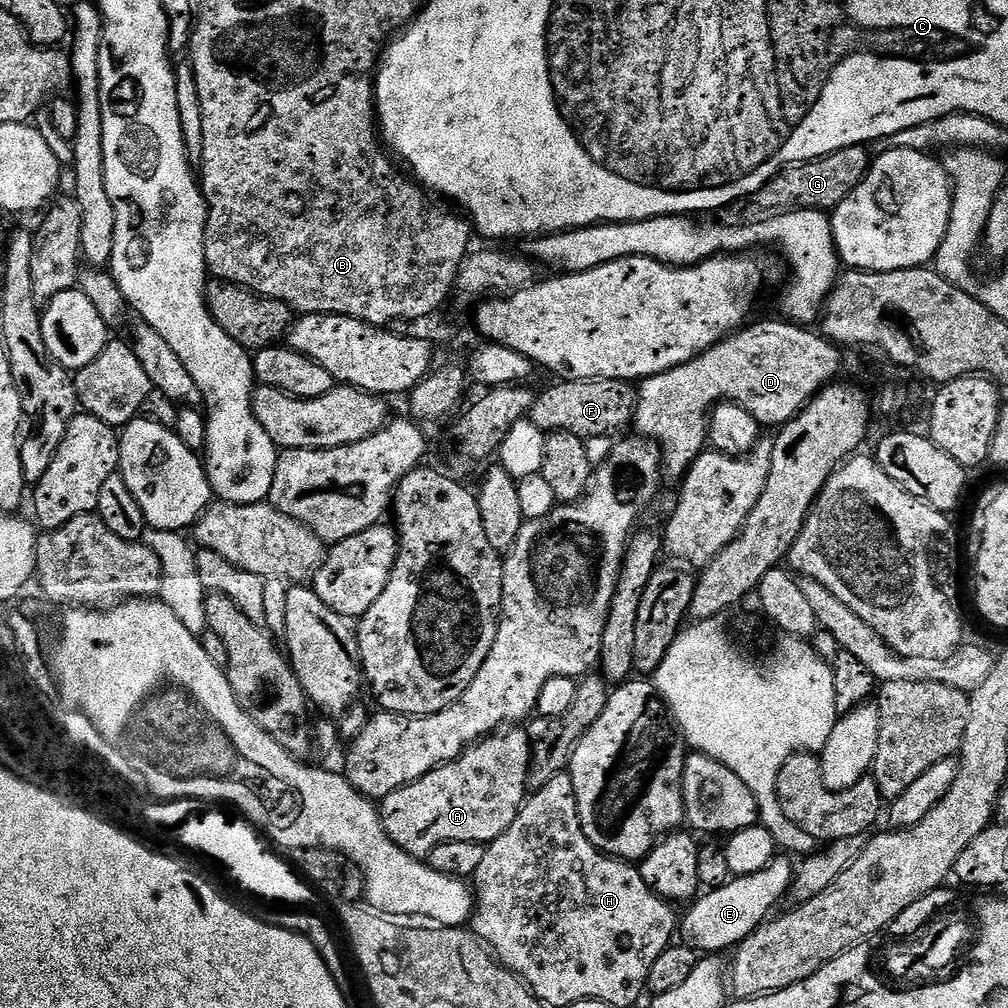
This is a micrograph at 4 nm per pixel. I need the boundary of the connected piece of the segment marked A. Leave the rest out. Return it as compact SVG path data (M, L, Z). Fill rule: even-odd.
M508 726L490 736L476 741L456 760L442 764L430 774L394 790L386 799L379 801L380 821L386 834L406 854L426 858L434 846L442 842L478 842L485 846L497 840L514 822L530 792L532 770L532 741L525 729Z

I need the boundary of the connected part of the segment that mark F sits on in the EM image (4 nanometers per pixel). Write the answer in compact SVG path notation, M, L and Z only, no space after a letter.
M566 380L556 382L553 388L536 392L536 400L528 411L527 419L531 420L538 430L545 434L569 432L588 440L591 436L602 437L615 435L616 431L628 425L635 417L635 387L625 380Z

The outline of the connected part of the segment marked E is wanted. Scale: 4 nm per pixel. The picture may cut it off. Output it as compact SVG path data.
M784 854L777 855L758 874L746 874L728 881L721 888L705 891L691 901L688 913L683 913L678 924L678 936L701 954L724 954L735 949L755 928L759 928L773 915L772 907L783 896L789 895L794 883L794 864Z

